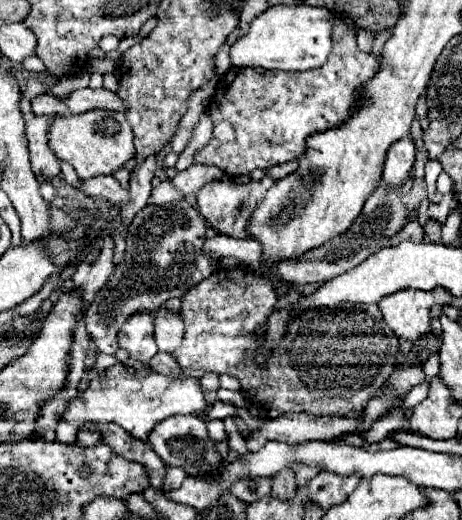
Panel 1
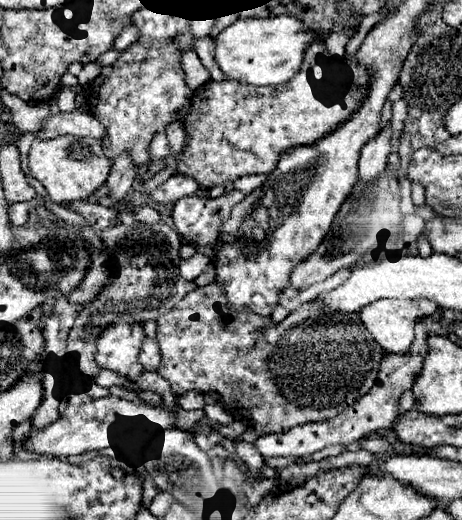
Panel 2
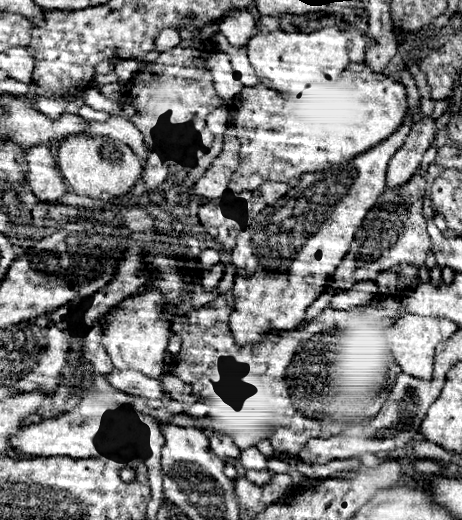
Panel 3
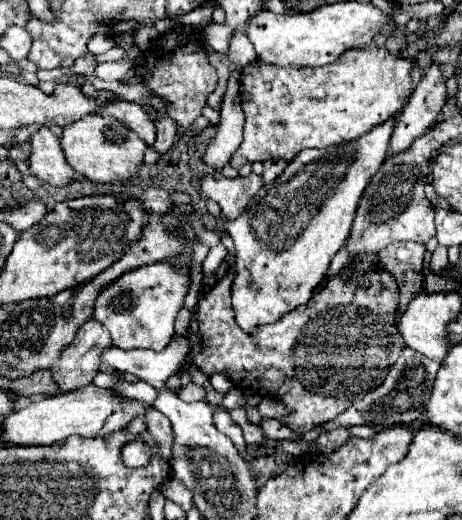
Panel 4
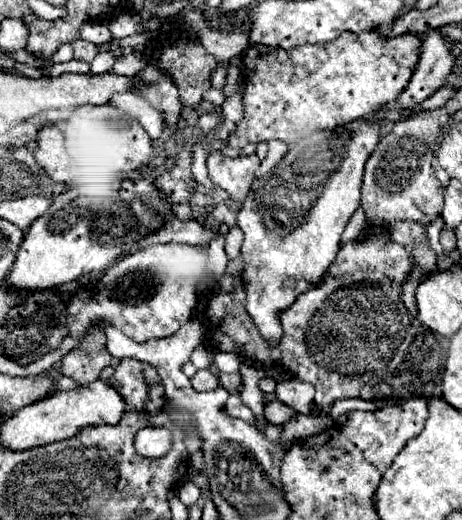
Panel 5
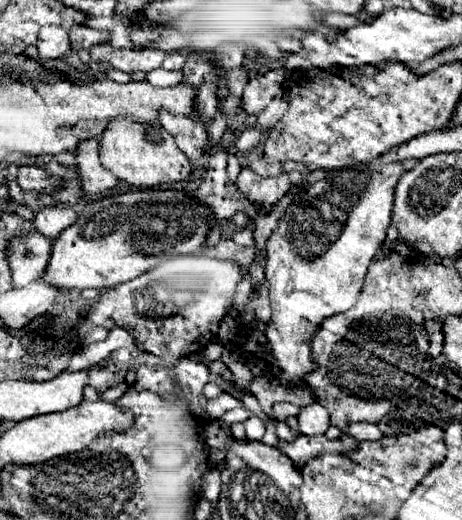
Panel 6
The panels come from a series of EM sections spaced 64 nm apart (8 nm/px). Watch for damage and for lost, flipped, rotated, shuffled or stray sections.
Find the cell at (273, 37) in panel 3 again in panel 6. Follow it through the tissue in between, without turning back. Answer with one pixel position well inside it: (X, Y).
(399, 35)

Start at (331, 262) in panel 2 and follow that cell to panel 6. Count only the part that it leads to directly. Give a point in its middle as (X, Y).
(431, 202)

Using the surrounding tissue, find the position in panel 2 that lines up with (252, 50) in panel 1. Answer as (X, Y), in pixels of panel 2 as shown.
(219, 65)

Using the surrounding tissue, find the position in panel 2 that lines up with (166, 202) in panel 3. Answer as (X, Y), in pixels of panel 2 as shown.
(141, 199)

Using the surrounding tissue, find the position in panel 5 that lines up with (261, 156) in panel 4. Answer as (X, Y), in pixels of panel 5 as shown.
(263, 138)

